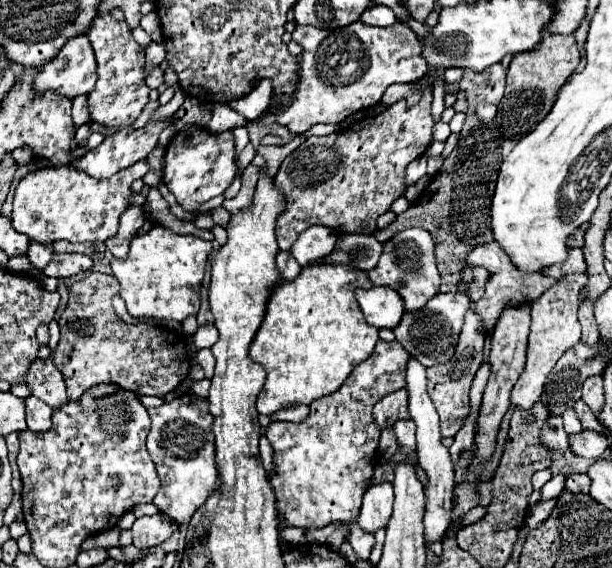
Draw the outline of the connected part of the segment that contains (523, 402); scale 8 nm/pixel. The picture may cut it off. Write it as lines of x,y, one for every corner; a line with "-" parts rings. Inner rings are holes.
566,275
556,285
552,285
538,301
532,303
532,327
528,343
528,361
512,389
512,405
530,409
544,391
544,381
556,361
580,341
580,323
578,323
578,293
584,289
588,277
584,275

